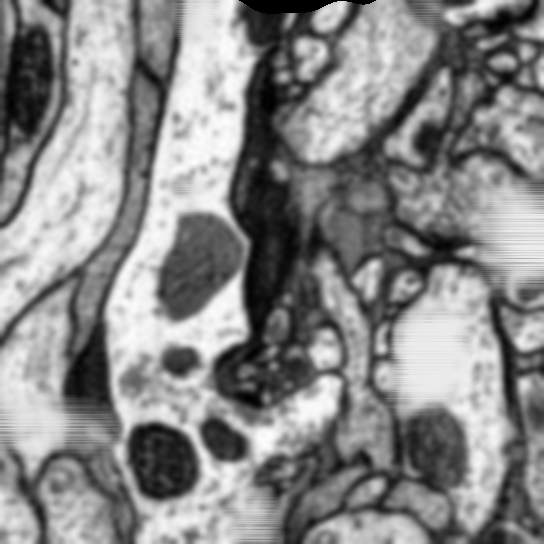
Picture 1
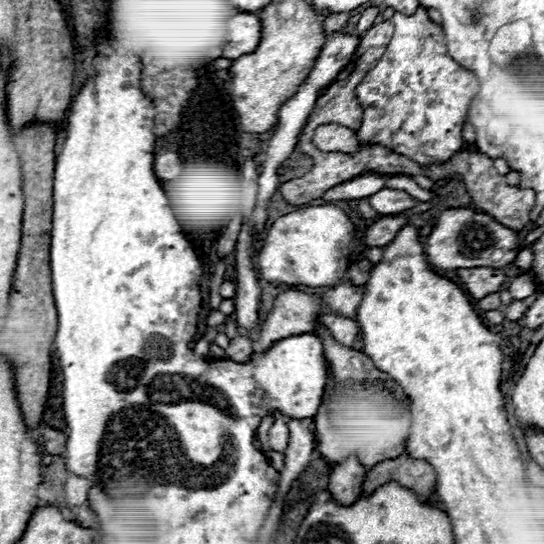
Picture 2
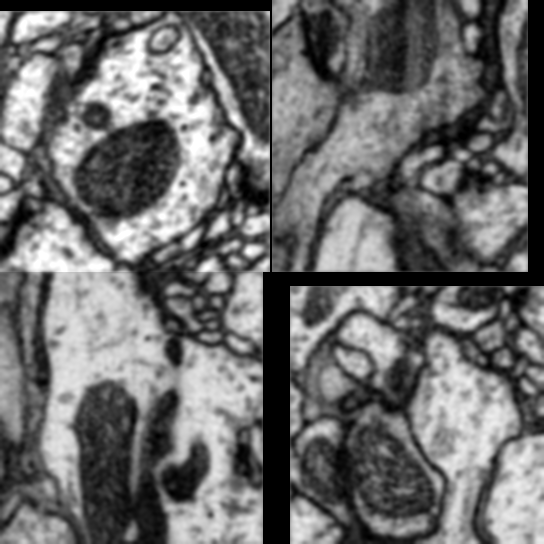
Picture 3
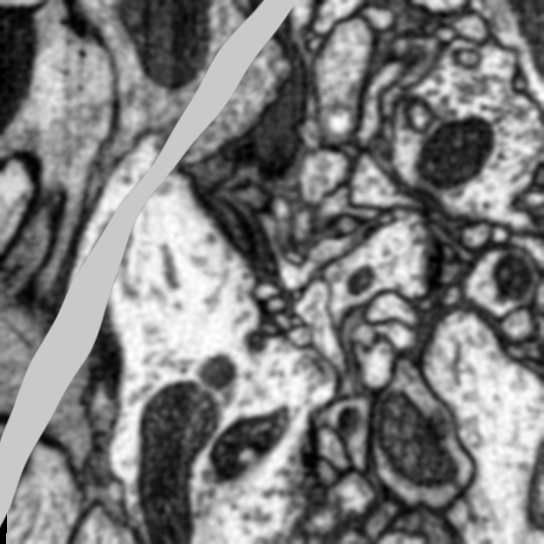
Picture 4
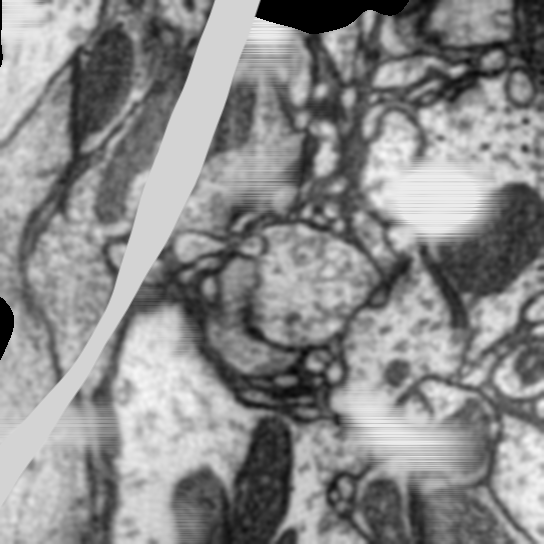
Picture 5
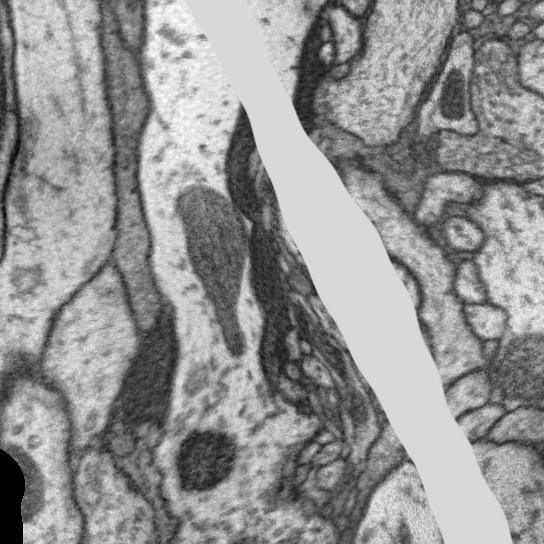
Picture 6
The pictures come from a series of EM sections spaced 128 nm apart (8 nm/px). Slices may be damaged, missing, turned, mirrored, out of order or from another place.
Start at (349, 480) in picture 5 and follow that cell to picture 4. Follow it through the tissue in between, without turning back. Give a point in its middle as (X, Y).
(328, 445)

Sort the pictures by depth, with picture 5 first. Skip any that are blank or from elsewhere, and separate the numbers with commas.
5, 3, 4, 2, 1, 6

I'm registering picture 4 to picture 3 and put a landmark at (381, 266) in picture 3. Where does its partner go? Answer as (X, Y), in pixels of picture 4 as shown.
(184, 271)

